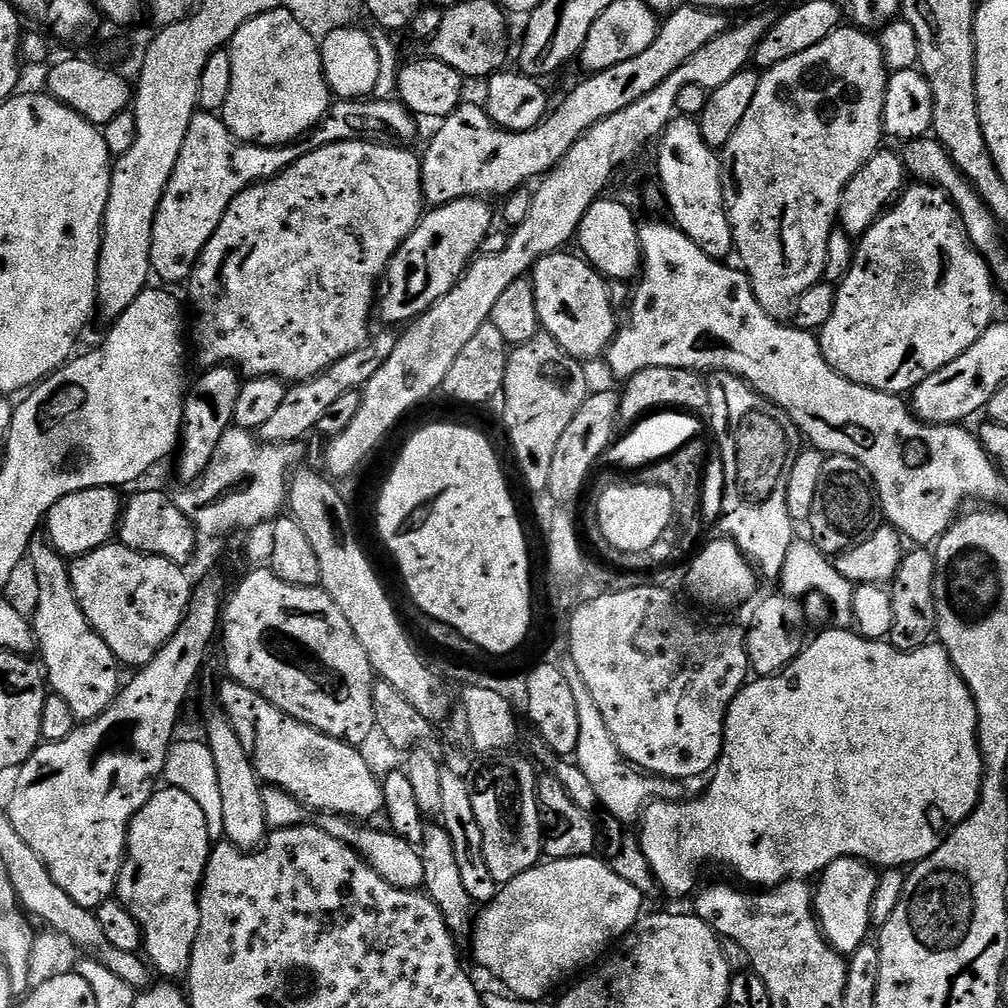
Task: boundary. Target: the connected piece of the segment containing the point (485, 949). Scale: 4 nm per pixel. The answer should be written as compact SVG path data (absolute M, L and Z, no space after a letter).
M592 854L542 862L530 870L524 871L518 878L512 879L508 884L503 885L497 891L495 899L489 901L483 907L485 909L481 914L479 911L473 925L473 935L470 940L474 950L474 958L484 969L494 973L498 979L502 980L508 986L507 991L511 995L515 995L521 1000L543 1001L542 998L545 996L546 991L558 985L566 972L576 970L590 961L590 963L597 961L612 943L623 939L623 936L633 928L643 913L642 904L644 898L642 895L644 895L643 889L636 887L634 883L630 883L616 874L609 867L607 861Z

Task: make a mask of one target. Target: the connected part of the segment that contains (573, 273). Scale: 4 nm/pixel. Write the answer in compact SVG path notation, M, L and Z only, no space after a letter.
M561 250L543 256L530 273L534 298L538 302L541 329L556 339L558 346L581 362L603 357L618 331L618 319L612 309L609 281L601 276L583 255L571 256Z

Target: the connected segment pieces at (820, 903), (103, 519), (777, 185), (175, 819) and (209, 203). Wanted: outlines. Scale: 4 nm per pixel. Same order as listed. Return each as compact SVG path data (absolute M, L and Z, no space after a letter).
M843 856L819 873L818 881L814 888L814 907L816 919L820 922L820 929L824 932L824 938L841 954L851 954L858 951L869 939L868 931L874 928L872 923L872 907L874 906L874 892L878 890L881 873L877 871L867 860L857 856Z
M91 488L78 490L78 494L66 494L46 517L46 534L52 547L65 558L75 558L109 543L118 532L122 511L120 495L114 488Z
M841 26L832 32L826 38L822 38L822 42L818 42L818 46L810 46L810 50L802 50L802 54L794 54L794 58L786 58L786 62L778 62L773 68L767 69L760 77L760 85L758 86L758 94L754 94L754 102L750 102L750 110L746 110L746 118L742 118L742 122L738 122L738 130L734 130L734 134L728 139L726 152L732 155L732 172L730 168L730 180L736 183L736 197L730 200L730 215L732 217L732 230L734 233L734 248L740 252L739 263L742 265L743 271L747 272L749 280L752 282L754 294L759 298L760 303L765 306L773 306L772 304L788 304L799 300L802 294L806 294L806 290L810 290L815 284L824 280L824 271L828 265L828 243L834 231L834 225L837 223L840 214L840 199L846 190L846 186L850 182L850 178L854 178L854 174L858 174L858 170L868 161L874 153L881 151L880 136L885 135L884 131L884 99L888 90L888 79L890 77L889 69L884 63L884 47L880 44L879 39L873 35L871 31L865 30L859 26Z
M171 786L162 788L153 791L146 806L138 810L128 827L128 851L124 865L120 867L115 895L136 917L142 933L144 952L151 967L164 975L161 977L176 978L172 976L183 977L187 973L192 961L194 938L198 938L200 925L200 883L204 881L204 871L214 847L214 838L208 833L208 823L202 806L186 790Z
M197 111L190 122L190 130L186 130L182 154L178 154L166 194L160 197L158 214L152 220L153 273L169 280L164 281L169 285L187 281L200 261L206 242L210 242L214 230L218 230L230 202L250 185L271 180L286 170L301 154L296 146L263 148L257 144L243 144L219 115Z

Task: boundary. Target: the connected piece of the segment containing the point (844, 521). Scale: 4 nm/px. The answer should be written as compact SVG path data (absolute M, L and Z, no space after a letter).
M829 455L824 461L818 484L816 505L812 507L811 539L825 554L839 554L857 548L882 527L880 493L872 481L870 470L849 456Z

